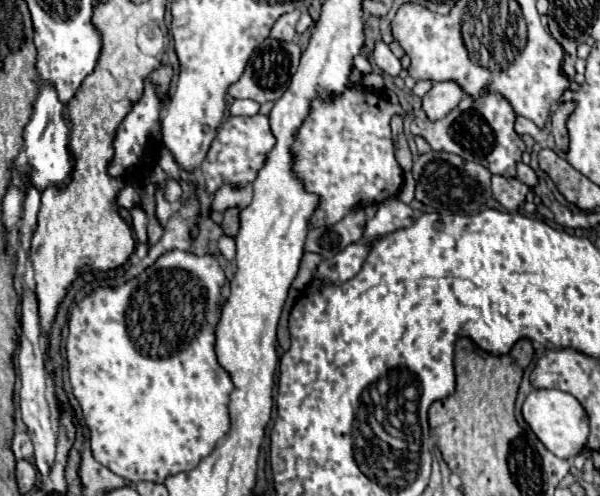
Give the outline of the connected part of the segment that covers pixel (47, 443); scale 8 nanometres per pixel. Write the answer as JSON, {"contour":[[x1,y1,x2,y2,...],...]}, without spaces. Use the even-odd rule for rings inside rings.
{"contour":[[26,294,20,302,22,316,22,334,20,334,20,348,18,348,18,366,20,366,20,408,22,408,22,420,28,426,28,434,34,444,34,462,42,476,50,472,50,466,54,462,56,452,56,434,52,428,52,412,48,404,48,372,46,372,46,360,44,360,44,348,40,346,40,316,38,316,38,300,36,294]]}

